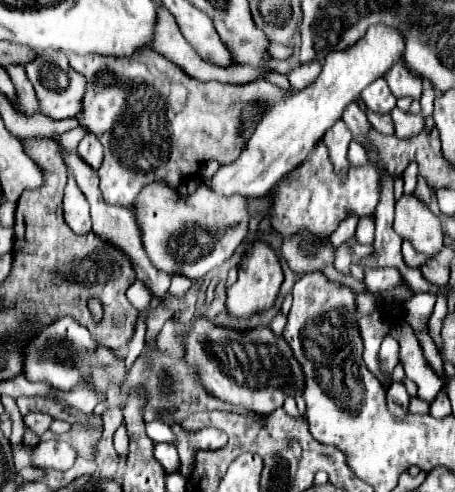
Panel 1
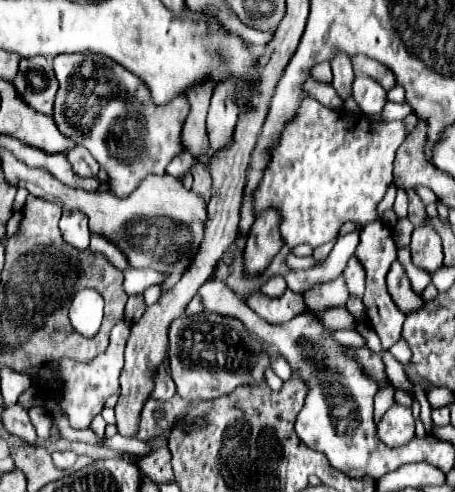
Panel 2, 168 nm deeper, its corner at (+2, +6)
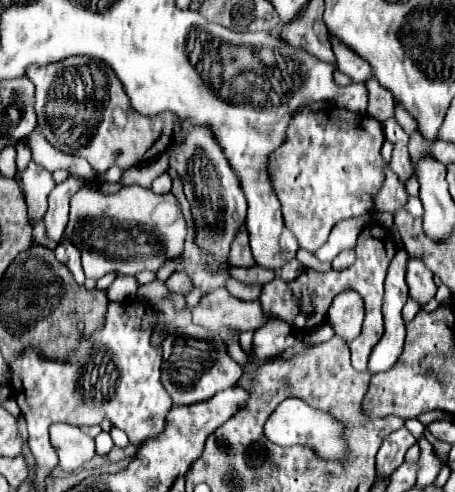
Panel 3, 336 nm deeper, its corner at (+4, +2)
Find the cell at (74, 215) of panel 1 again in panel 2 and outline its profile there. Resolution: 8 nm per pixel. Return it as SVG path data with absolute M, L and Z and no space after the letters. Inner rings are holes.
M80 212L62 214L60 232L62 232L62 238L76 250L80 250L80 252L88 250L90 234L88 234L88 220L84 218L84 214L80 214Z

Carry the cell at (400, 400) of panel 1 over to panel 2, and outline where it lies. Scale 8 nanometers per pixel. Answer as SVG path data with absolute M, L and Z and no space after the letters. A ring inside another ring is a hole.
M394 404L378 424L378 436L388 448L400 448L414 438L412 410L402 404Z

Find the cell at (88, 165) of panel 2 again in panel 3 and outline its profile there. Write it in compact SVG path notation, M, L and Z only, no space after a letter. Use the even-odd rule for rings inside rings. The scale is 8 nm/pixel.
M70 174L48 196L48 212L44 216L44 222L48 228L48 236L54 238L56 242L62 238L62 234L68 226L68 202L70 202L72 194L76 194L82 188L94 188L94 184L82 182L82 178L74 178L74 174Z

